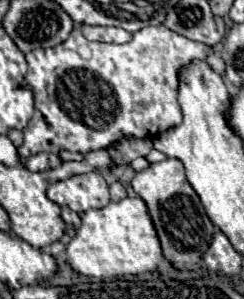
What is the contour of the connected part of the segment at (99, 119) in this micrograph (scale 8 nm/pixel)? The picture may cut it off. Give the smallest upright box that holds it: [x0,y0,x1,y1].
[18,25,210,163]

